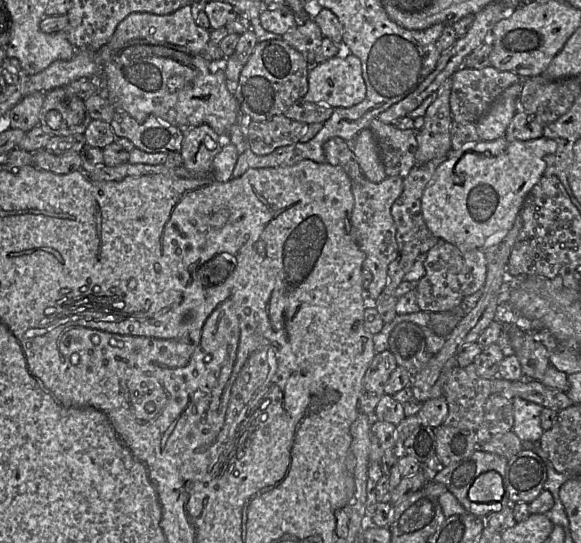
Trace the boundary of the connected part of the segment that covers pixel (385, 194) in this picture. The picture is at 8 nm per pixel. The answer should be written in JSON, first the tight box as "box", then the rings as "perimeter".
{"box":[351,177,403,303],"perimeter":[[[366,177],[352,180],[351,188],[354,206],[351,215],[351,225],[355,240],[365,254],[363,268],[370,271],[372,280],[365,291],[369,303],[374,303],[383,291],[389,264],[397,257],[396,227],[391,215],[391,207],[403,191],[403,179],[400,177],[386,177],[380,183],[373,183]]]}

